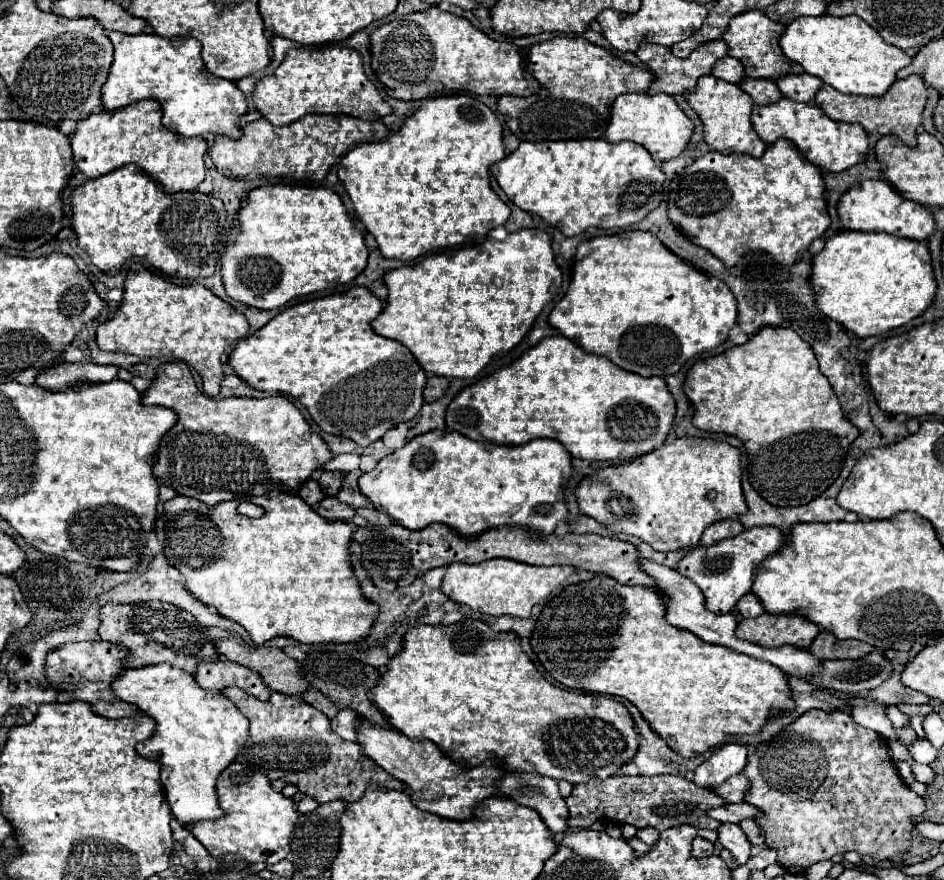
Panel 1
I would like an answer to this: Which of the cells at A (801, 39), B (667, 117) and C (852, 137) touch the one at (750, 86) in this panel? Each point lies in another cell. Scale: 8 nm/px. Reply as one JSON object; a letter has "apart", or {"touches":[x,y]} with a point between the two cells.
{"A":"apart","B":"apart","C":{"touches":[769,103]}}

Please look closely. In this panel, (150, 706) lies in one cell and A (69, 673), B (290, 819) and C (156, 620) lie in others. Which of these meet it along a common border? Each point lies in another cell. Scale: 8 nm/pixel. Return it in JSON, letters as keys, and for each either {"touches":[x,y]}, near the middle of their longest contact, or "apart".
{"A":{"touches":[121,698]},"B":{"touches":[217,799]},"C":{"touches":[158,664]}}

